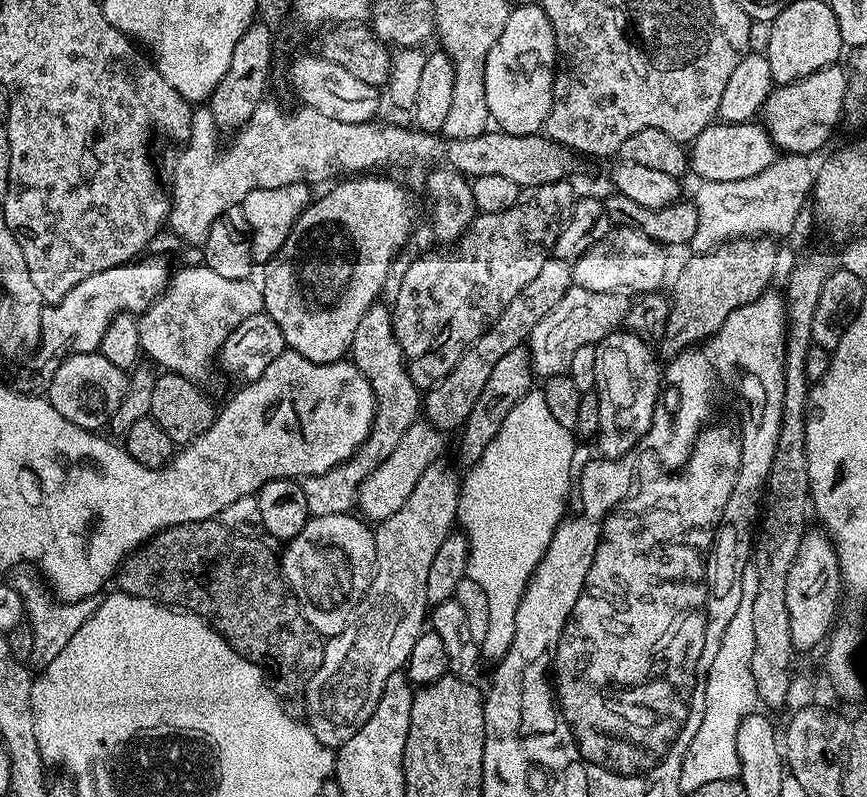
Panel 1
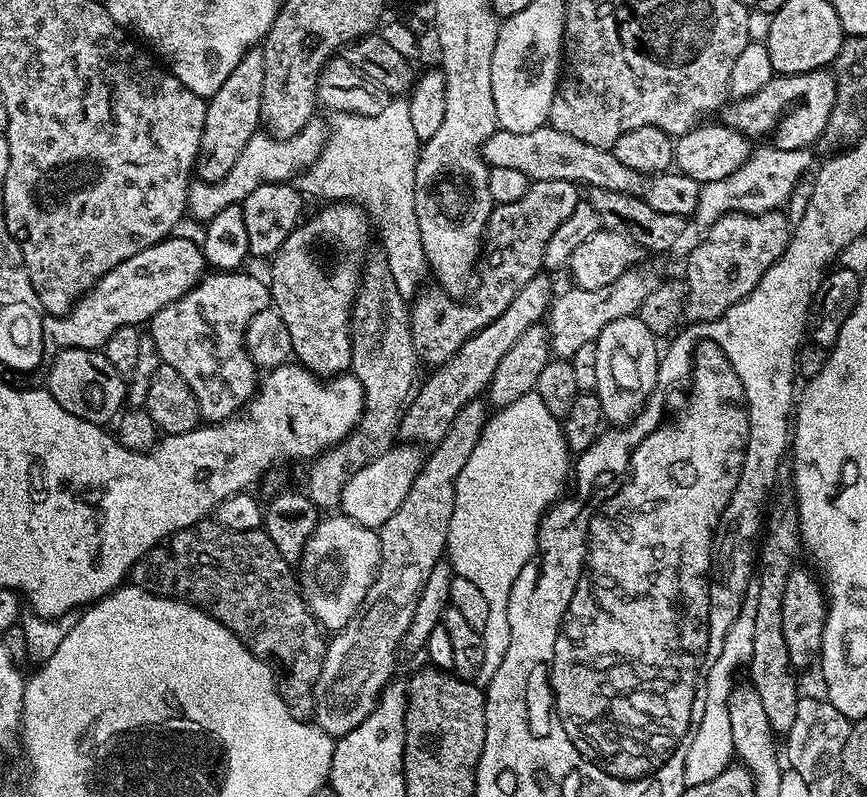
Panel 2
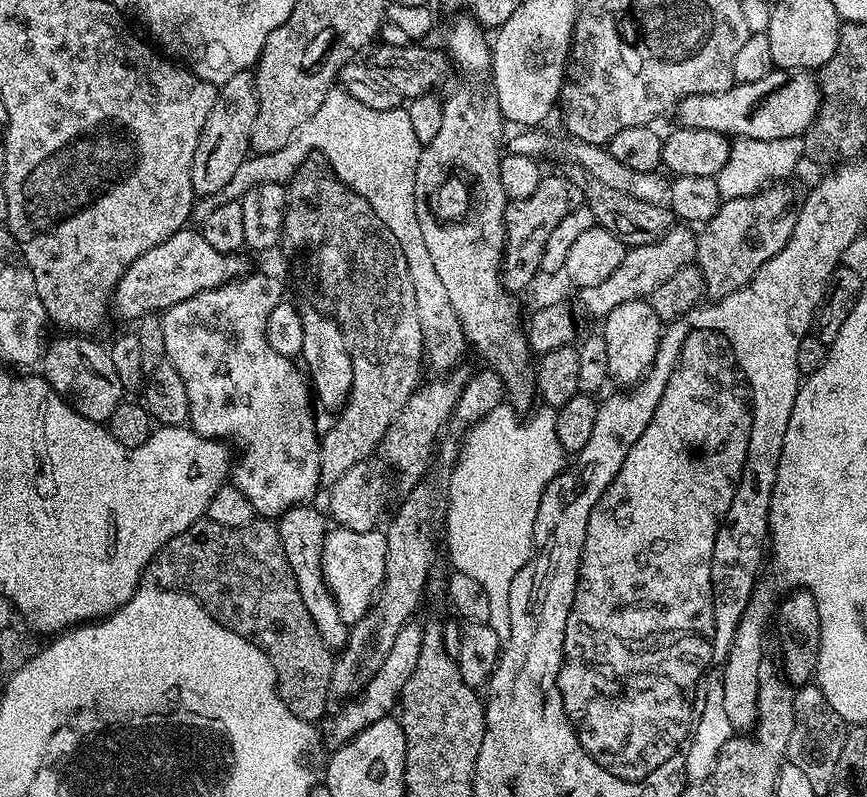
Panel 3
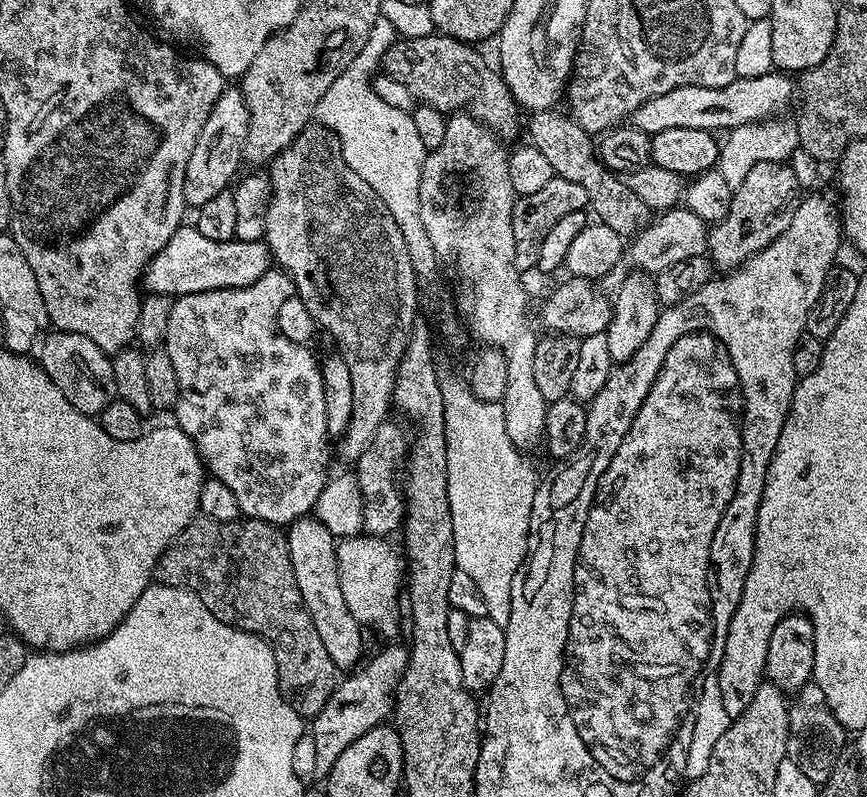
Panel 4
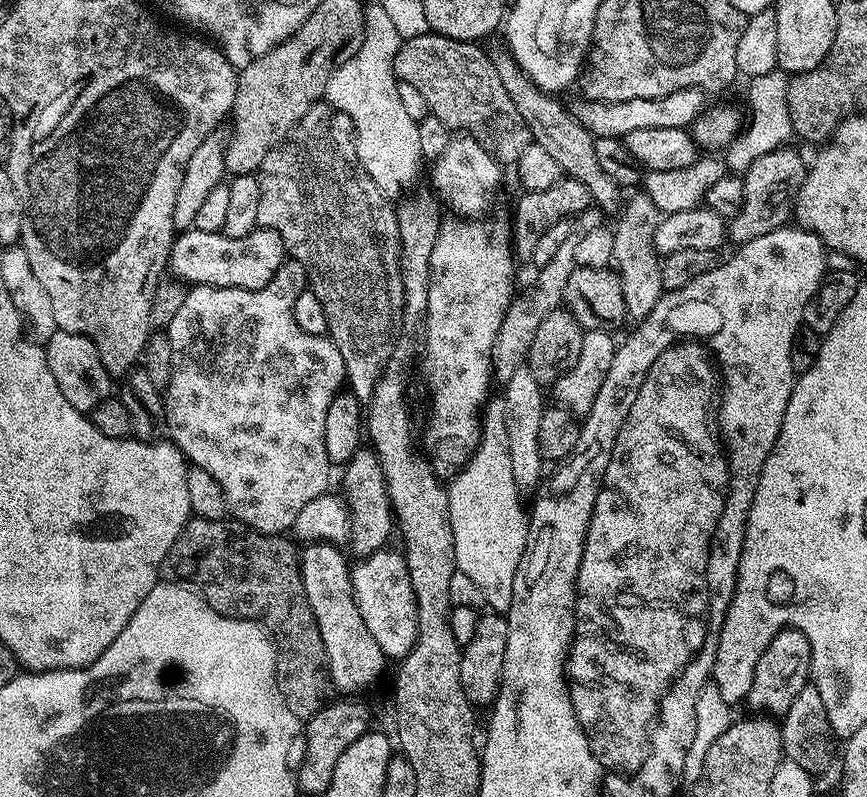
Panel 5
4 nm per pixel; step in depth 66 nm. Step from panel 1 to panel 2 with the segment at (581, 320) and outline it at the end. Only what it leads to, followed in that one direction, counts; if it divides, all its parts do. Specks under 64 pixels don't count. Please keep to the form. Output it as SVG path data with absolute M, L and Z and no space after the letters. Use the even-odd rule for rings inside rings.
M633 266L626 270L614 282L606 286L598 286L598 290L586 290L585 288L569 287L569 292L564 292L555 297L550 309L550 315L546 320L546 327L550 337L550 352L556 358L570 358L581 346L595 342L602 329L610 326L614 318L637 315L646 302L650 290L654 290L662 283L659 276L652 268L640 268Z

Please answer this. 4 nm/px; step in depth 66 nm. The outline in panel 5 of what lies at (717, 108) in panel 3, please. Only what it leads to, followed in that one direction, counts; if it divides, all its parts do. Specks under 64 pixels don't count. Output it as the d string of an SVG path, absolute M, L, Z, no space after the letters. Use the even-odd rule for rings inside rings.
M687 88L686 90L674 90L674 94L666 94L662 98L630 98L626 102L614 102L605 104L602 100L584 100L577 108L574 108L574 115L584 129L593 136L618 136L626 137L630 130L650 130L651 128L665 128L674 126L675 128L691 129L693 122L706 111L705 93L699 88Z

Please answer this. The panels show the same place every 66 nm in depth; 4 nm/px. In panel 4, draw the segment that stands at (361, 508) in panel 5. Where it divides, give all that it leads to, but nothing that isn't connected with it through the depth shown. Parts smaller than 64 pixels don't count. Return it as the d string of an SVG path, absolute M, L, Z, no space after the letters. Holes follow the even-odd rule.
M389 418L378 426L378 434L374 434L370 446L354 461L354 475L364 503L364 532L381 538L391 537L391 532L399 533L404 522L404 493L398 473L408 454L410 436L404 433L405 425L395 424L394 420Z

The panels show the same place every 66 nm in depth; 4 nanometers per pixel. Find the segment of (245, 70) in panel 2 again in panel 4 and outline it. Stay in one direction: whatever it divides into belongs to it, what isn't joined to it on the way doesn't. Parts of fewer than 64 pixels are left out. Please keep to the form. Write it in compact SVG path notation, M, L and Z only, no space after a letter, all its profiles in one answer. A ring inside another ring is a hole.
M225 87L218 102L214 102L214 110L210 110L210 118L206 118L206 126L202 126L202 134L198 134L198 142L194 142L190 162L186 162L184 203L189 209L198 210L206 202L210 202L210 198L229 191L230 185L241 171L239 168L244 160L249 126L250 114L243 91L239 87Z

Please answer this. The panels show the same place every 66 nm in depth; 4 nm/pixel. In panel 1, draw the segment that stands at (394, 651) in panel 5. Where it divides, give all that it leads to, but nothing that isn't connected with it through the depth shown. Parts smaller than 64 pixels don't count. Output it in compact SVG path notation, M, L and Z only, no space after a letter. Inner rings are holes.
M347 512L312 516L283 548L284 553L281 551L278 556L280 574L292 589L306 622L325 638L336 636L347 626L368 593L376 570L373 529L359 515Z

